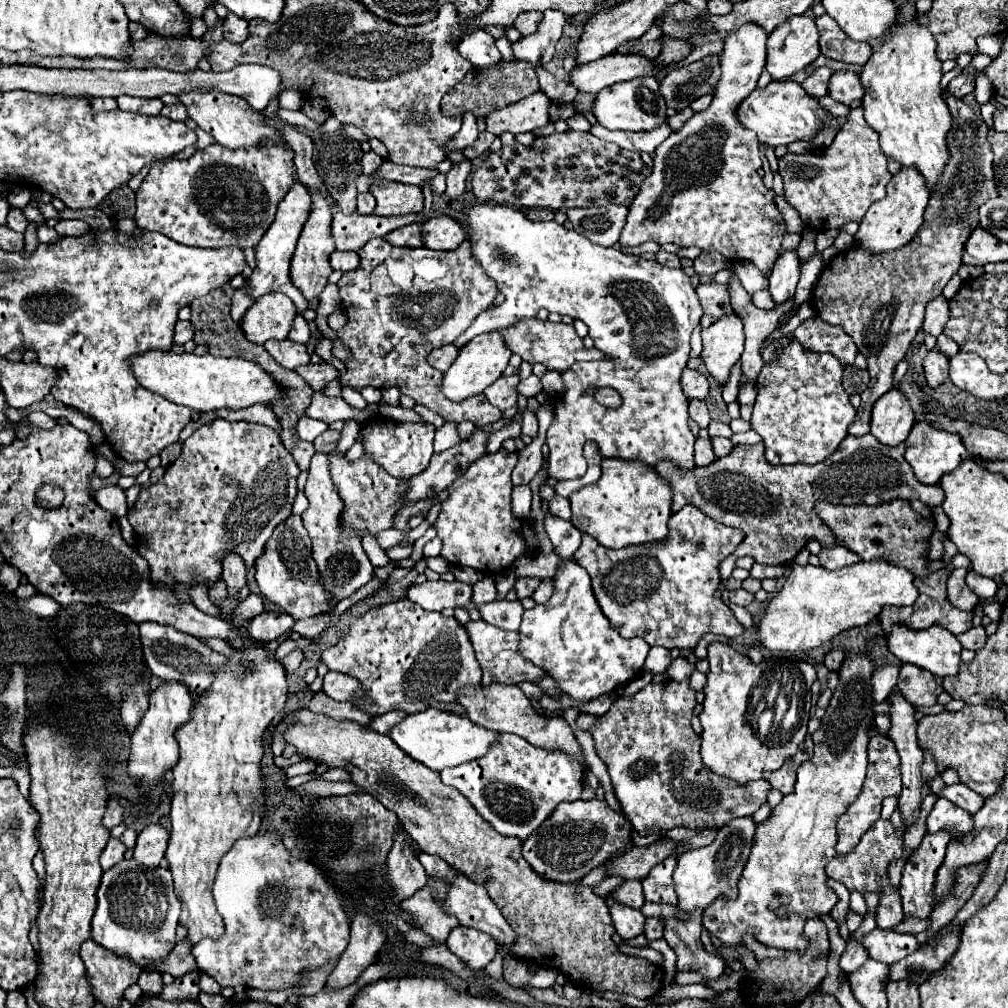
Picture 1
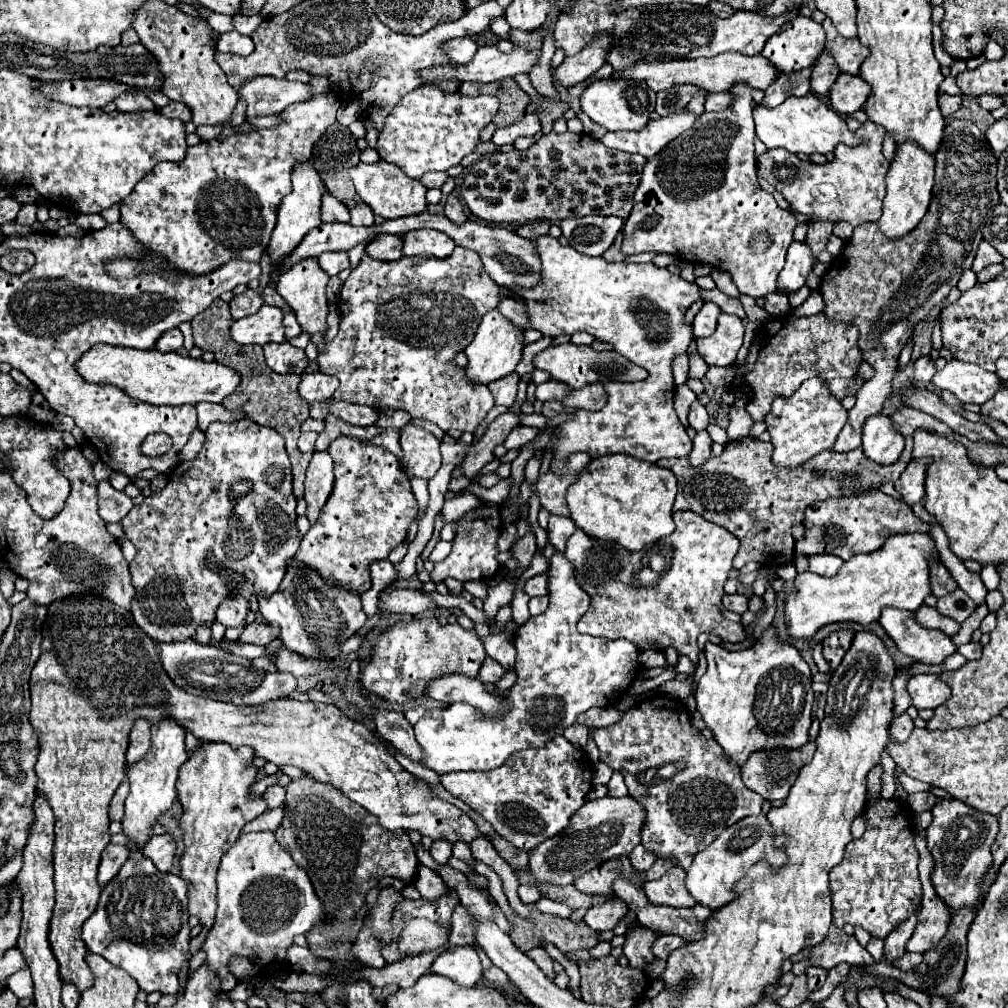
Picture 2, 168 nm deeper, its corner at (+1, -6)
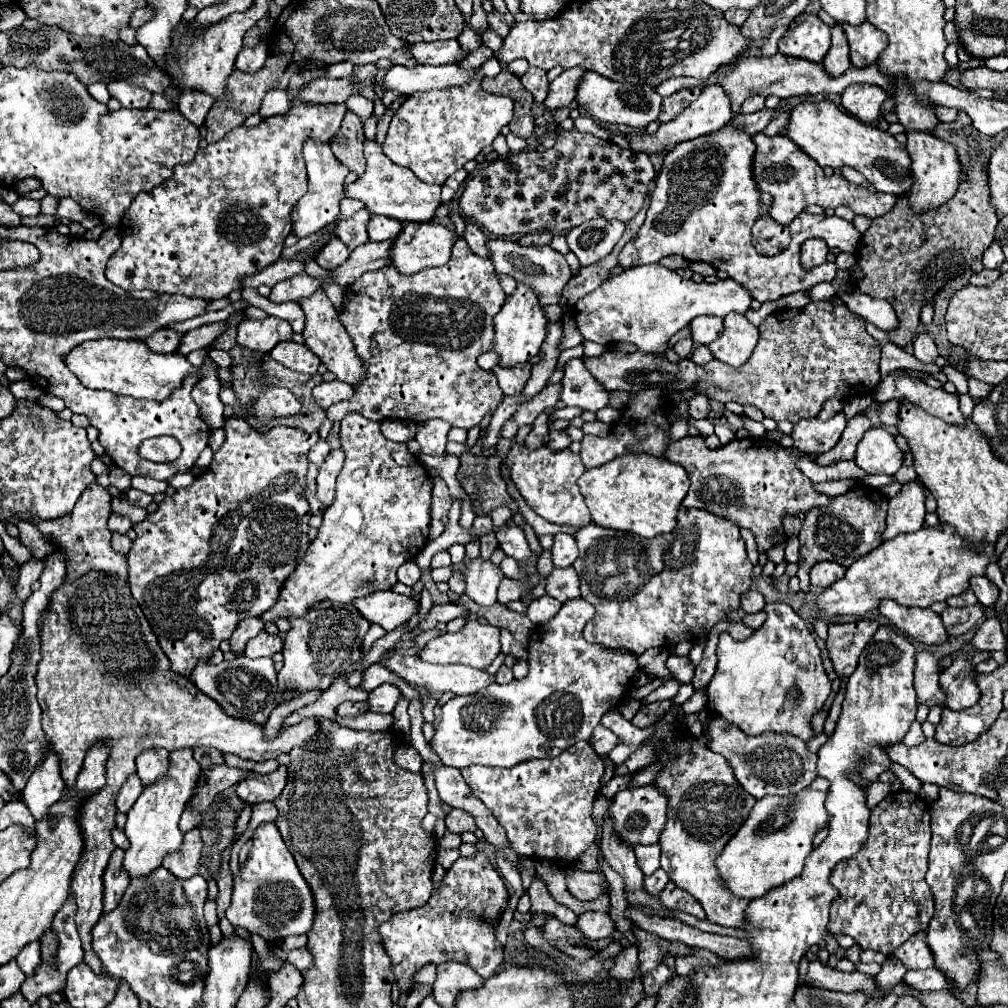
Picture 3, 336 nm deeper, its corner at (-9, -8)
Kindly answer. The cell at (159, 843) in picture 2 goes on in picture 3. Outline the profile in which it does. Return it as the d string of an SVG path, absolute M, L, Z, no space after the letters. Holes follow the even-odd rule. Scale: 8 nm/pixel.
M194 828L186 832L184 842L176 852L168 852L168 856L164 856L162 866L168 868L176 878L192 878L194 874L198 874L200 850L202 850L202 838L198 828Z

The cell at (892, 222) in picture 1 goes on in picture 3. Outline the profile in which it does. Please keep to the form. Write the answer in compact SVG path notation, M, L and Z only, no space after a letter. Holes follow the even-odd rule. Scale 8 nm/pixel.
M910 132L908 142L906 142L906 150L908 150L908 156L912 160L912 178L914 178L910 192L906 192L910 210L914 214L922 214L922 212L928 212L932 208L938 208L948 198L952 198L956 188L958 188L958 182L960 182L960 162L958 162L956 148L952 144L932 136L932 134Z

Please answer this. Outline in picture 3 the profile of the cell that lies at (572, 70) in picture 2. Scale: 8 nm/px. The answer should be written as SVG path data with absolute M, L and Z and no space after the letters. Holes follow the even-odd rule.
M574 66L574 68L564 70L554 82L550 82L550 94L544 100L544 104L550 110L568 106L576 98L576 90L578 90L578 84L584 74L586 74L586 70L582 66Z

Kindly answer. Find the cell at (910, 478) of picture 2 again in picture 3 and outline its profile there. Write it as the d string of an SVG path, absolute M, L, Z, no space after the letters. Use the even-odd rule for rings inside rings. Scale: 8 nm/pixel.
M908 482L900 494L890 498L884 540L890 540L902 532L916 532L924 524L924 500L926 488L920 482Z

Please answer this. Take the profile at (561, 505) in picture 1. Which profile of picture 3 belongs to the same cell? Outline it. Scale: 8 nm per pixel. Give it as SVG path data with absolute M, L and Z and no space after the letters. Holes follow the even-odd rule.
M560 532L554 534L554 546L552 546L552 558L554 558L554 566L558 568L566 568L572 566L574 560L578 556L578 546L572 534Z

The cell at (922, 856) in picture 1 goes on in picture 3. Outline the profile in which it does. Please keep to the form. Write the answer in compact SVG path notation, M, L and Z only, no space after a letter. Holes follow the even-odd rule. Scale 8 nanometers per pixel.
M888 956L886 962L882 964L882 970L878 972L876 980L882 988L892 988L894 984L902 982L904 974L906 974L906 966L896 956Z

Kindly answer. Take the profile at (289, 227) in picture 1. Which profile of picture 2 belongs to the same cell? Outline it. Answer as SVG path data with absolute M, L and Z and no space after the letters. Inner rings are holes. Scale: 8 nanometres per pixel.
M300 162L298 166L294 166L292 170L292 194L288 194L278 210L278 222L276 228L272 232L272 240L268 246L268 254L272 258L272 266L276 262L280 262L284 256L288 256L294 246L300 244L300 240L318 224L322 224L320 220L320 206L322 206L322 194L326 192L326 186L320 178L320 174L314 170L312 162Z

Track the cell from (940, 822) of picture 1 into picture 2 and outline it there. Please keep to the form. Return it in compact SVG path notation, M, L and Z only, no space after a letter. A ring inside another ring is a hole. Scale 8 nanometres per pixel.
M944 798L936 802L932 808L932 822L926 828L928 850L934 858L934 870L930 874L932 886L950 906L950 914L954 916L960 908L976 910L980 904L980 882L988 874L992 866L990 846L994 844L998 834L998 818L992 814L982 814L980 810L972 810L960 800Z

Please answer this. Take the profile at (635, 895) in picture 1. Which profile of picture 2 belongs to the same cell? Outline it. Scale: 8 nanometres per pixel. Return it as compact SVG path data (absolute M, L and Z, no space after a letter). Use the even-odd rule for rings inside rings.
M606 902L602 906L594 906L586 912L584 922L590 926L594 932L604 932L604 930L614 930L614 926L620 922L622 914L626 914L626 904L624 902Z

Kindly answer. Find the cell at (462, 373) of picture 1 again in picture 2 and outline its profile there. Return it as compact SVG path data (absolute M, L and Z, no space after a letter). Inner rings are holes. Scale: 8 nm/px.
M498 308L486 312L478 326L474 340L464 350L468 356L468 366L464 368L468 380L480 382L480 384L490 384L492 380L512 374L516 370L518 362L522 360L522 348L524 348L524 332L514 330L514 324L506 316L502 316Z

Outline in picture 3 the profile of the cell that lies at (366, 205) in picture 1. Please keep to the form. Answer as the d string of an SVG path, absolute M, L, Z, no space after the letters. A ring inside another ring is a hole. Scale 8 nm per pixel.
M372 214L368 224L366 224L368 236L374 242L382 242L382 240L390 240L396 238L402 230L402 224L398 220L388 220L388 216L376 216Z

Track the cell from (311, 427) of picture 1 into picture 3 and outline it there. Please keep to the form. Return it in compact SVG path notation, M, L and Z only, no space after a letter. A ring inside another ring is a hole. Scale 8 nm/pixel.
M318 440L318 442L310 448L308 460L310 460L312 464L322 464L322 462L324 462L324 458L328 456L328 452L330 452L328 442L326 442L326 440Z

